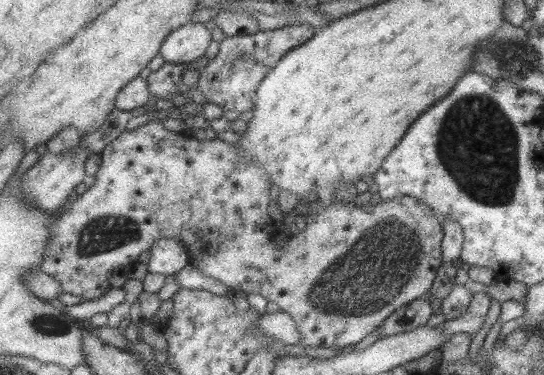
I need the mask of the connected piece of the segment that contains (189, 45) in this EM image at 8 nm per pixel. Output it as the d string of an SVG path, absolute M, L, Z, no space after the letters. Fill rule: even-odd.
M189 21L169 33L162 42L160 55L167 62L193 62L203 57L211 41L209 23Z

